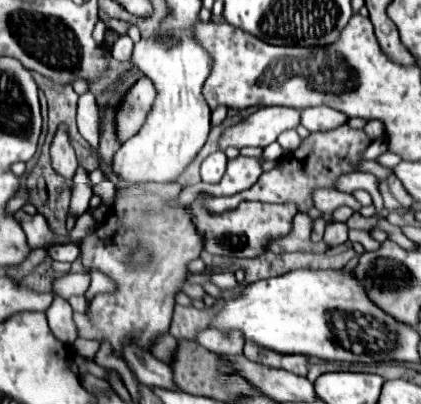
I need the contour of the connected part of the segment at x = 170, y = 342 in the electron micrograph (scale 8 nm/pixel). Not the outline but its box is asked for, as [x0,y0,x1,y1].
[153,334,177,364]

